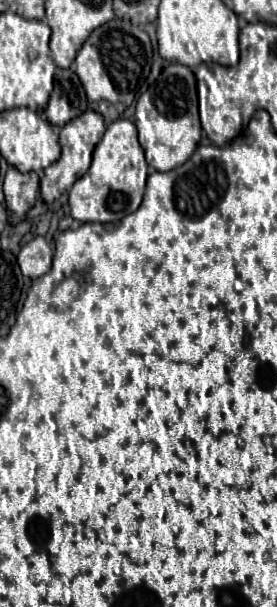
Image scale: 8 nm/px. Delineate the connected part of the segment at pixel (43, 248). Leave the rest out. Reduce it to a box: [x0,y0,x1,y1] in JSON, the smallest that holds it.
[18,237,52,279]

